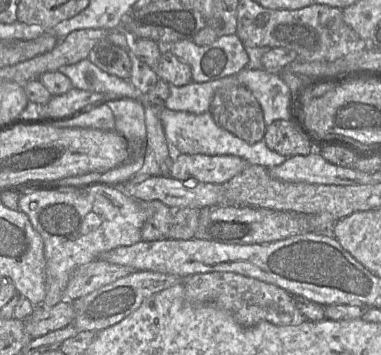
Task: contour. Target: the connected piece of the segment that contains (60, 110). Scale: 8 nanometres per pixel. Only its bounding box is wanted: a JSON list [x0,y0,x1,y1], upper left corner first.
[40,88,104,116]

